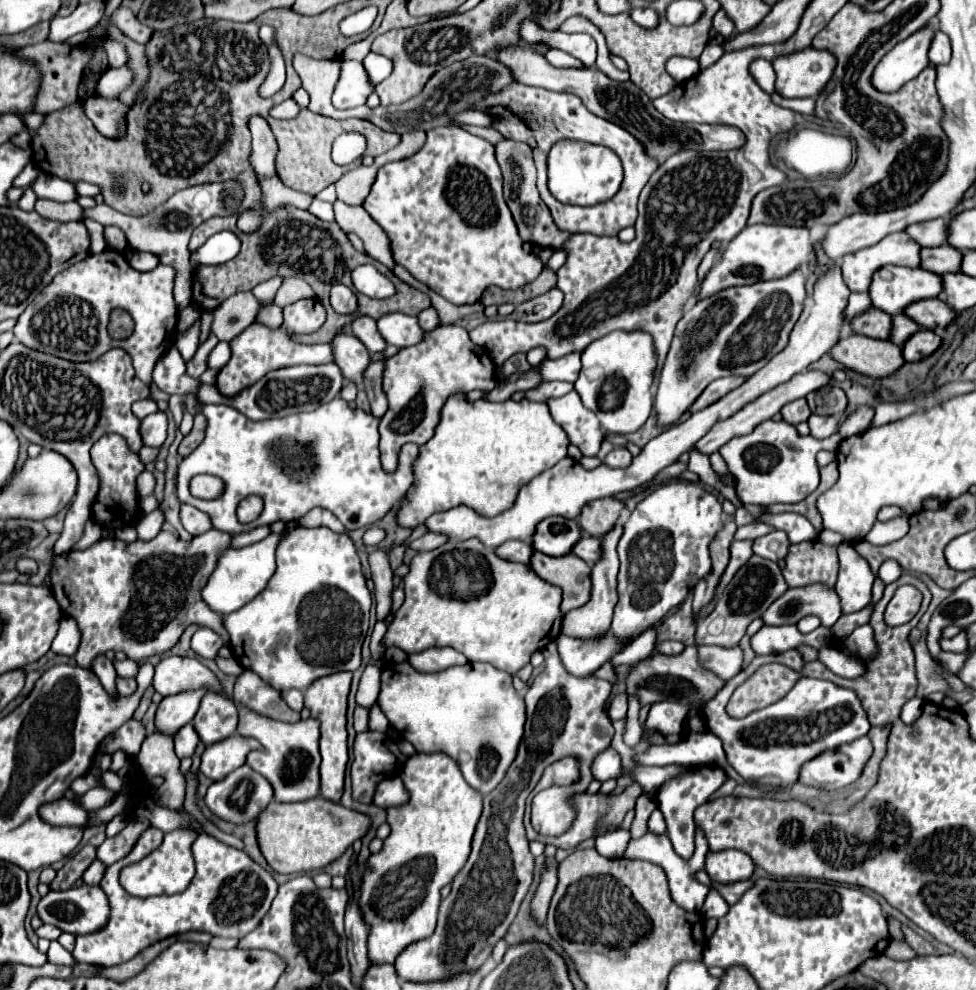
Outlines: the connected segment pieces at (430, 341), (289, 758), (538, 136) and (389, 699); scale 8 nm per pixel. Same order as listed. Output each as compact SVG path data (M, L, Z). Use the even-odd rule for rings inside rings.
M455 324L423 332L423 340L419 344L403 348L395 356L387 358L383 370L383 392L389 408L379 422L383 468L387 472L395 470L397 454L403 444L425 444L433 436L435 424L439 422L439 408L443 408L447 396L477 388L493 390L495 386L495 364L487 356L487 350L473 344L467 330Z
M239 706L237 732L261 742L263 750L251 752L247 756L247 764L271 782L277 802L303 802L319 794L319 720L309 718L295 724L283 724L277 720L255 716L247 708Z
M509 84L509 86L501 88L499 92L491 92L491 94L483 96L479 102L475 102L471 106L471 110L479 110L479 112L491 116L493 118L491 128L497 130L503 138L525 142L531 148L533 158L535 158L535 166L537 166L539 194L541 194L543 202L547 204L547 208L551 210L551 216L553 216L559 230L565 230L571 234L589 232L595 236L617 236L619 230L635 224L639 192L643 190L643 186L647 184L651 174L657 170L659 162L655 158L647 156L645 146L639 144L639 140L635 136L631 136L625 128L591 114L583 106L579 96L569 94L569 92L553 92L553 90L545 90L545 88L525 86L525 84ZM501 106L503 106L503 110L507 110L515 118L511 118L511 116L501 118ZM559 140L583 140L583 142L601 144L601 146L611 148L623 164L623 182L621 182L619 192L613 198L609 198L607 202L601 202L595 206L583 208L583 206L559 204L559 200L555 200L551 196L551 192L547 190L547 174L545 174L547 154L549 154L551 146Z
M387 662L381 672L377 706L417 752L445 750L455 758L467 784L481 796L495 790L505 778L523 738L525 702L515 692L511 674L485 662L451 666L435 674L415 672L407 662Z

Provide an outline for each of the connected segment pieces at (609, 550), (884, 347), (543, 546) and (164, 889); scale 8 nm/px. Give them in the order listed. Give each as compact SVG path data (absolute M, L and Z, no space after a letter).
M617 524L615 528L611 528L611 532L607 532L601 538L601 558L593 564L591 570L591 598L587 604L573 608L565 614L563 618L563 626L561 632L573 638L595 638L601 636L603 632L609 630L611 626L611 616L613 616L613 608L615 608L615 600L617 600L617 570L619 570L619 558L617 558L617 542L623 534L623 526Z
M859 334L841 338L831 348L831 356L845 368L875 378L893 374L905 362L899 346L889 340L875 340Z
M551 516L537 524L531 544L533 550L539 550L547 556L563 556L571 552L575 540L579 538L581 538L581 528L577 520Z
M179 828L173 832L165 834L163 844L151 852L147 858L143 858L141 862L135 862L131 866L125 866L121 872L121 886L131 894L131 896L139 896L139 898L149 898L149 896L159 896L159 894L177 894L183 892L193 874L195 874L195 866L193 866L193 854L191 854L191 846L195 842L195 838L199 836L199 832L191 830L191 828Z

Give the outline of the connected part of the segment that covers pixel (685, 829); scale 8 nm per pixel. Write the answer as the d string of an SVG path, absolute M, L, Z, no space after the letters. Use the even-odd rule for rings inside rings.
M701 764L697 768L689 768L687 772L683 772L681 776L667 780L665 784L661 784L661 788L657 790L657 806L665 816L667 822L667 836L673 844L673 850L677 856L681 856L683 860L689 860L693 856L695 844L693 844L693 834L695 834L695 822L693 822L693 812L695 808L699 808L703 802L709 800L709 796L723 784L721 782L723 770L715 764Z

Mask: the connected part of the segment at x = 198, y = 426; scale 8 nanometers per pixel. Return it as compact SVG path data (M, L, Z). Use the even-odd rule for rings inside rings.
M195 416L195 424L193 424L193 430L181 440L181 444L179 444L179 456L181 458L185 458L185 456L189 456L199 444L201 444L201 440L203 440L203 432L205 432L205 420L203 420L203 416Z

